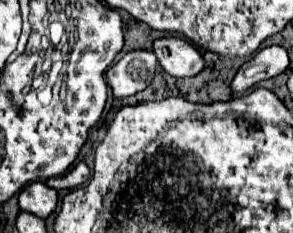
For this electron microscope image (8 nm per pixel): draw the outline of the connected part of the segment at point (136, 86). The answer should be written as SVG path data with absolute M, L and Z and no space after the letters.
M150 50L128 52L108 70L108 84L114 96L126 98L142 92L156 74L156 56Z

